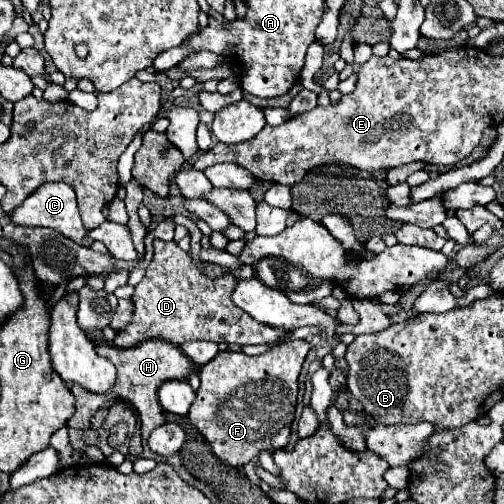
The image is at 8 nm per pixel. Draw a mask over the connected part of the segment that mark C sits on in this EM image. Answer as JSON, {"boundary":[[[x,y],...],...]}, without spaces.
{"boundary":[[[50,182],[50,184],[44,184],[42,188],[38,188],[34,194],[30,194],[12,214],[10,214],[12,222],[14,224],[20,224],[20,226],[46,226],[46,228],[52,228],[56,232],[60,232],[62,236],[74,240],[76,244],[82,244],[82,240],[86,238],[88,230],[84,228],[82,220],[80,220],[80,212],[78,212],[78,206],[76,206],[76,194],[74,190],[64,184],[64,182]]]}

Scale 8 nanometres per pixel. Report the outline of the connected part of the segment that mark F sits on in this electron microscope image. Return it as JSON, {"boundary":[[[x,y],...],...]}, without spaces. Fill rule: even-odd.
{"boundary":[[[290,340],[276,344],[260,356],[246,356],[244,352],[218,352],[214,360],[198,370],[200,388],[196,390],[196,400],[190,406],[188,420],[204,436],[220,462],[232,468],[242,468],[244,464],[256,460],[262,450],[274,452],[286,448],[296,410],[298,376],[308,350],[310,344],[306,340]],[[234,394],[244,394],[246,406],[240,410],[222,408],[226,406],[224,400]]]}

